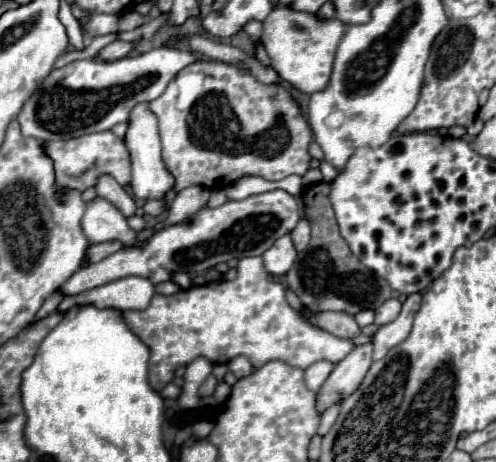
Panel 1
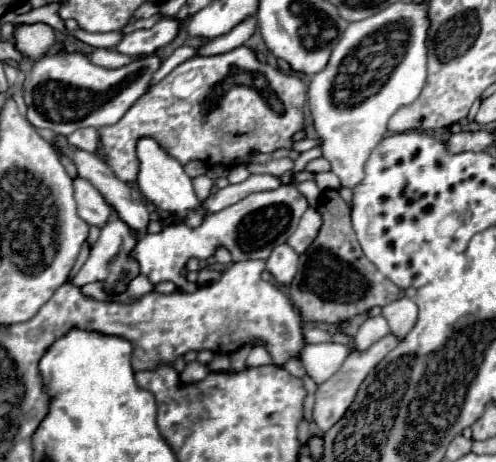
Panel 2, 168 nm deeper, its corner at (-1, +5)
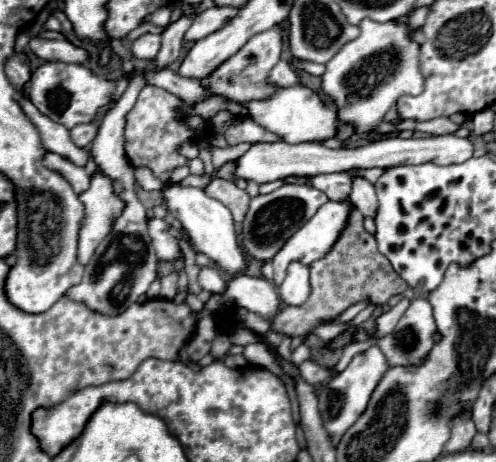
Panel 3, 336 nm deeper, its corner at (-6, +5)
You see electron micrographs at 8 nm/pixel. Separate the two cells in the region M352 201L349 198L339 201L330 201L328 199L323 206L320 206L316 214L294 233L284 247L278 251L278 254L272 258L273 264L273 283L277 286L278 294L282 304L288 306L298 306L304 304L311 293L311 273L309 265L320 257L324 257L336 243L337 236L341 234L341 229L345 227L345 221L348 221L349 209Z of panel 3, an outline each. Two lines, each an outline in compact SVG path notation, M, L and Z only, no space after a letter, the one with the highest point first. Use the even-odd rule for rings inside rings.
M349 198L339 201L330 201L328 199L323 206L320 206L316 214L294 233L288 242L284 244L284 247L278 251L278 254L272 258L273 264L273 283L278 287L284 281L285 274L287 272L290 262L298 261L302 264L309 266L315 260L319 260L320 257L324 257L328 251L331 250L334 243L336 243L337 236L341 234L341 229L345 227L345 221L348 221L349 209L351 209L352 201Z
M298 261L290 262L284 281L277 287L282 304L298 306L304 304L311 293L309 266Z

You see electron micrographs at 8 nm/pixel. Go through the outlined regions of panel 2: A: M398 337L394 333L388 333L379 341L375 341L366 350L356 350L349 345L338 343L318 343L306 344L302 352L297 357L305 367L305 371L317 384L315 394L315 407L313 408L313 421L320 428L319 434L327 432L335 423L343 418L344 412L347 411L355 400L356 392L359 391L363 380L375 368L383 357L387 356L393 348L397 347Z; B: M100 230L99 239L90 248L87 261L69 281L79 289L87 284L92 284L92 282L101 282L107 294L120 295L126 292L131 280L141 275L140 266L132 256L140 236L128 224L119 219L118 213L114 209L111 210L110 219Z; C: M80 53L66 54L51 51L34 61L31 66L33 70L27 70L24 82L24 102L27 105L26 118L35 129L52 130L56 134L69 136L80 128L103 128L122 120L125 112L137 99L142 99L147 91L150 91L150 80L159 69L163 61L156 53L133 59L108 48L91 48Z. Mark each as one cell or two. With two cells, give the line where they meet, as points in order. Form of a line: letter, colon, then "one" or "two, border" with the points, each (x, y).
A: two, border (351, 347), (340, 366), (318, 385)
B: one
C: two, border (83, 52), (93, 63), (107, 68), (120, 67), (134, 60)

